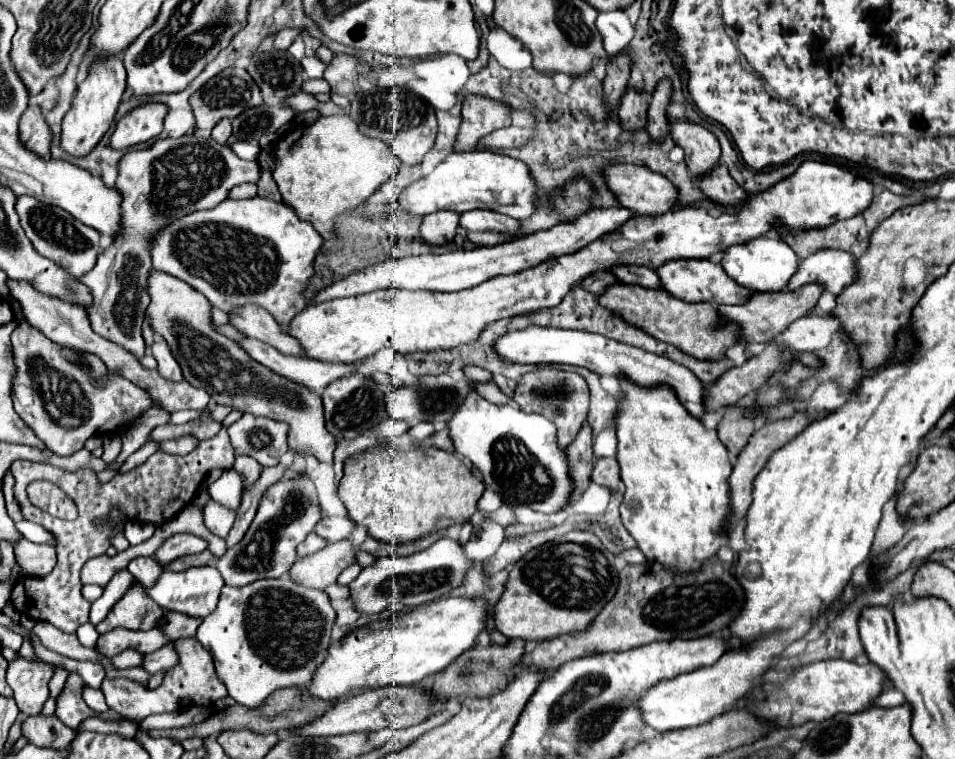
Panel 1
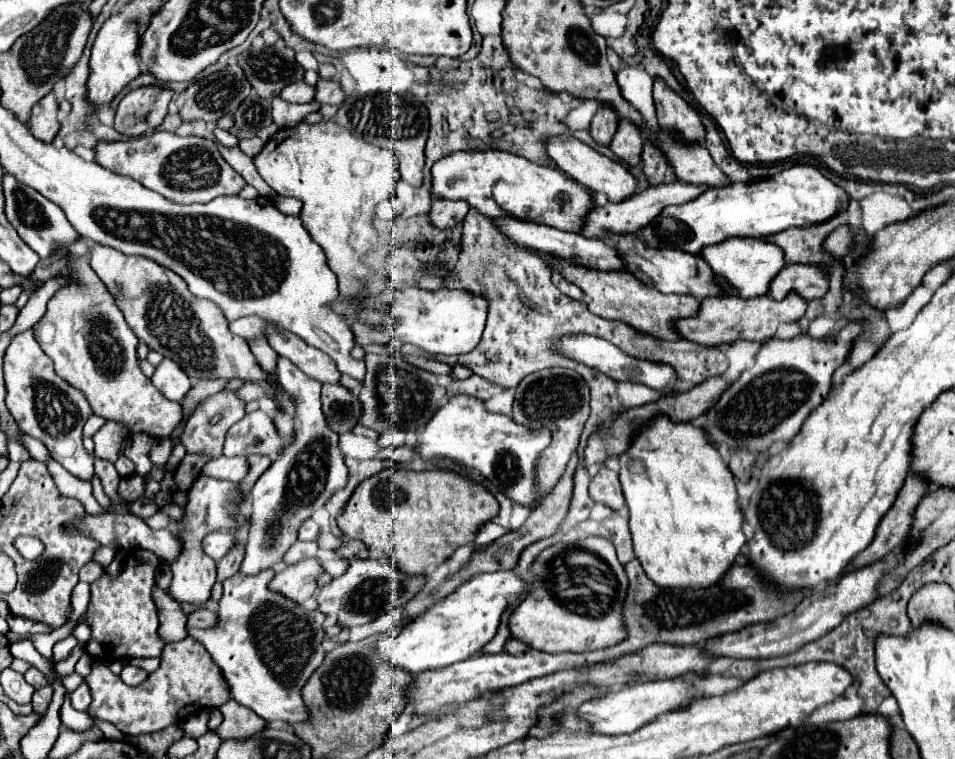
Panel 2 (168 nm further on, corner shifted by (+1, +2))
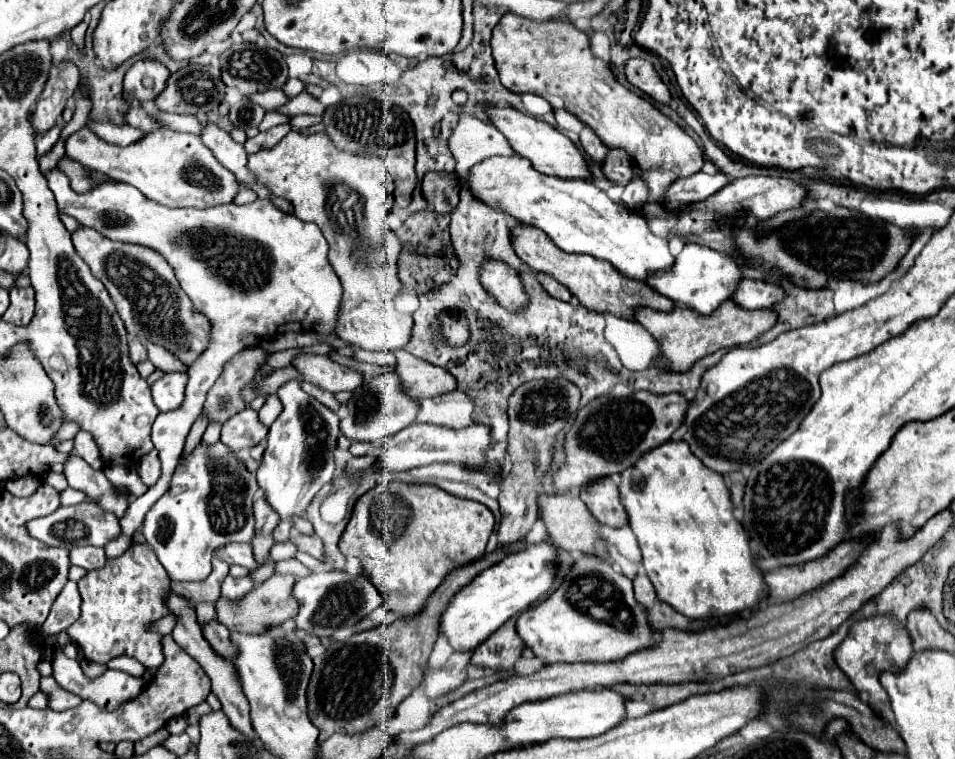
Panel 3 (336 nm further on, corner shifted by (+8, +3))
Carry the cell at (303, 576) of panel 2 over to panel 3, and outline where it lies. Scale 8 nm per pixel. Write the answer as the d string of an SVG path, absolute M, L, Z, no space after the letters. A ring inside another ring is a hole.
M272 574L266 582L262 582L258 588L254 586L244 598L240 598L240 602L232 602L222 596L216 602L216 620L224 624L230 632L242 632L242 634L262 634L272 626L280 626L288 618L296 616L298 604L292 598L292 586L294 586L292 576Z

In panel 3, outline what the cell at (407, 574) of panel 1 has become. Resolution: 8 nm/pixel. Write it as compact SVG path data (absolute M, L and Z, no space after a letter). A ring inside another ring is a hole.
M334 570L300 578L292 588L292 596L298 602L298 614L294 620L296 628L306 630L318 638L332 636L332 632L338 628L358 624L364 616L382 606L380 592L366 576L350 576L346 572Z

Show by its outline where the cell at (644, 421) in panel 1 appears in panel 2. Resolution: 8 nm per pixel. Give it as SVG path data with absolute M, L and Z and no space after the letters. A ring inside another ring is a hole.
M659 415L659 419L655 419L651 427L643 427L639 439L619 455L619 465L635 555L651 581L661 587L709 587L717 583L735 563L747 539L741 531L743 513L737 505L733 475L717 447L707 439L707 433L691 423L671 423L667 415Z

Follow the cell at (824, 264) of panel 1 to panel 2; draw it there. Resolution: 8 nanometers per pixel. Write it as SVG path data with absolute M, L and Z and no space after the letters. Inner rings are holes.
M785 265L783 271L771 281L769 295L773 299L783 299L789 291L797 291L805 299L819 299L829 287L829 267L827 265Z

